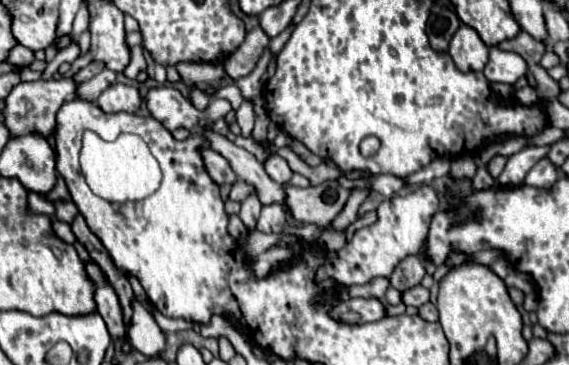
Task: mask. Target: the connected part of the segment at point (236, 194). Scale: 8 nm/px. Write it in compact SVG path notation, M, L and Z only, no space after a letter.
M237 179L237 181L233 183L233 189L231 189L229 199L233 199L233 201L243 201L249 193L255 193L255 187L249 185L249 183L245 183L245 181L241 181L241 179Z

